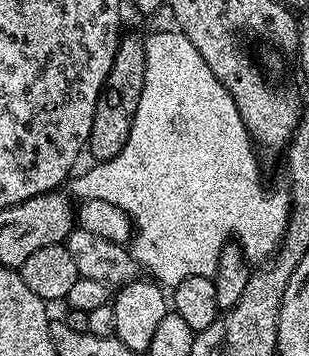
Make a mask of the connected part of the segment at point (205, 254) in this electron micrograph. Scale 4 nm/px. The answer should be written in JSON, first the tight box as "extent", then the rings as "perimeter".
{"extent":[69,31,291,287],"perimeter":[[[178,31],[172,33],[151,33],[143,41],[143,50],[145,51],[145,83],[141,87],[141,103],[137,103],[137,111],[133,115],[133,127],[129,131],[129,139],[125,147],[113,159],[100,161],[92,164],[92,169],[84,177],[78,175],[72,176],[69,181],[69,193],[72,198],[82,199],[105,199],[105,203],[113,203],[113,207],[121,207],[125,215],[129,215],[131,224],[134,229],[134,236],[129,242],[129,252],[135,258],[136,266],[148,269],[150,276],[158,284],[164,287],[173,287],[185,279],[194,277],[214,278],[217,271],[217,259],[221,255],[223,246],[228,244],[232,239],[234,244],[238,245],[243,251],[244,258],[251,263],[263,263],[268,260],[278,249],[279,244],[283,242],[283,236],[287,230],[287,220],[291,214],[291,198],[286,192],[279,189],[266,189],[263,186],[263,173],[259,170],[259,161],[255,158],[257,146],[251,140],[249,131],[241,119],[241,111],[237,111],[237,103],[233,103],[233,95],[209,71],[209,63],[201,59],[201,51],[185,39],[185,35]]]}

